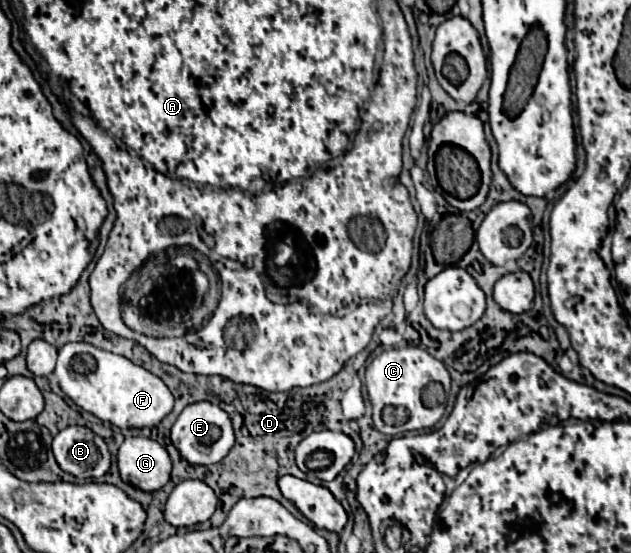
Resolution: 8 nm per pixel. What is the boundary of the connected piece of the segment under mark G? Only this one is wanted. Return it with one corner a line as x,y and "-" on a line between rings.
126,437
116,459
120,477
142,491
158,491
170,481
170,455
158,441
150,437

